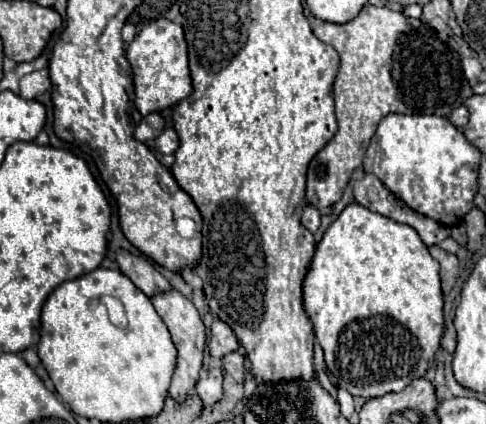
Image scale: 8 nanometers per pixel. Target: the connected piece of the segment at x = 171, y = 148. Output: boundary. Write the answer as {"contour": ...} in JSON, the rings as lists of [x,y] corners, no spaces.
{"contour":[[[165,128],[161,132],[161,136],[155,140],[155,148],[161,152],[161,154],[173,154],[179,146],[179,138],[175,134],[173,128]]]}

